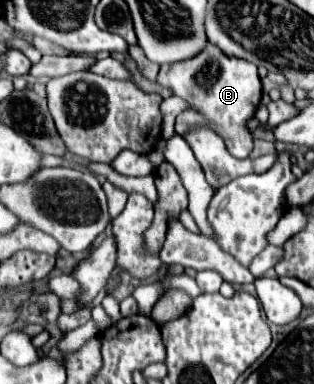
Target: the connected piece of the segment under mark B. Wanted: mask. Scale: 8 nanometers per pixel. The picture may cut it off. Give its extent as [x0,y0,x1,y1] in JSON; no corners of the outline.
[158,43,262,159]

